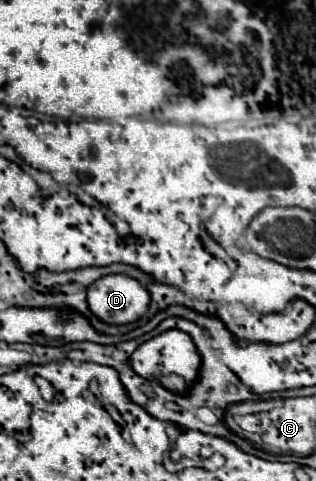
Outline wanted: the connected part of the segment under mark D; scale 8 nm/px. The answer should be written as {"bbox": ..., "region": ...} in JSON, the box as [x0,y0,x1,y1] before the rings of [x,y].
{"bbox":[86,274,150,324],"region":[[[112,274],[96,280],[86,290],[90,312],[106,324],[130,324],[144,316],[150,298],[140,282],[134,278]]]}

